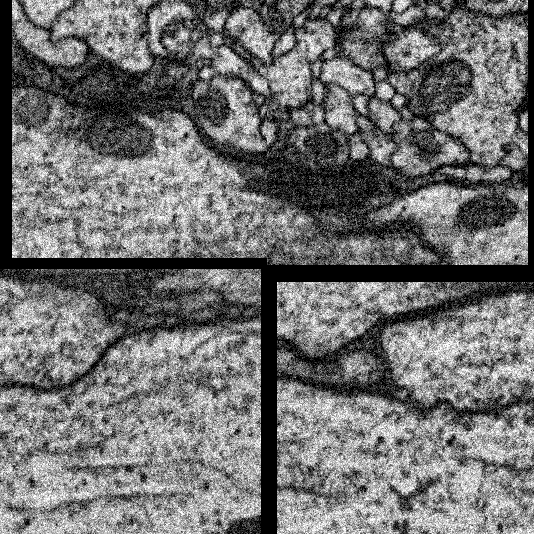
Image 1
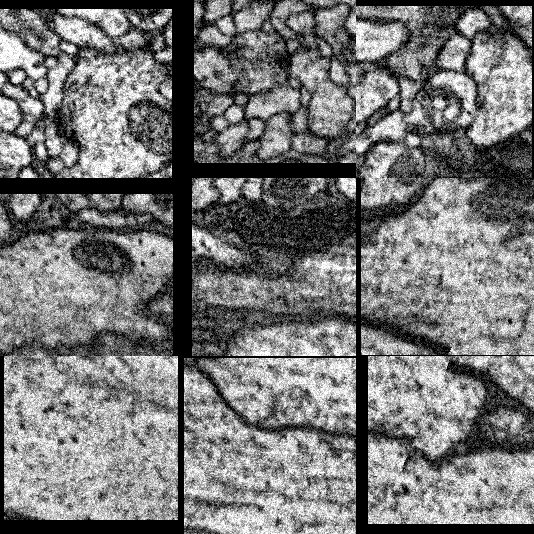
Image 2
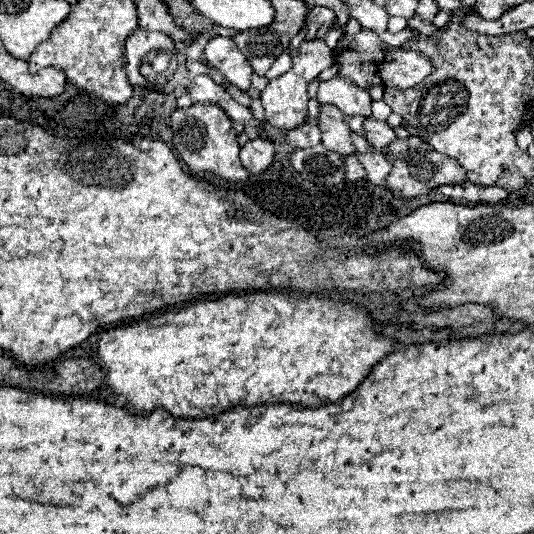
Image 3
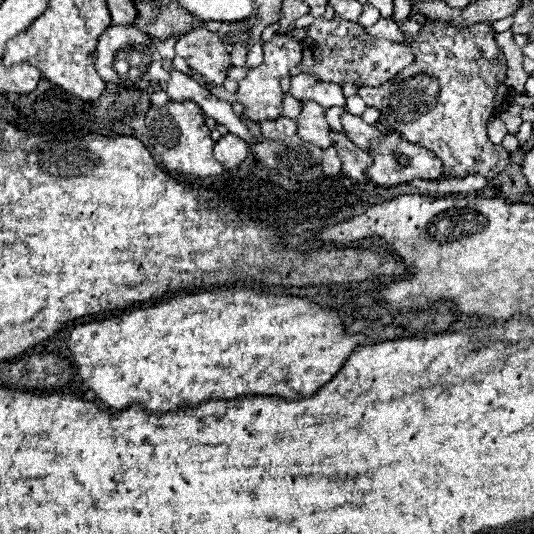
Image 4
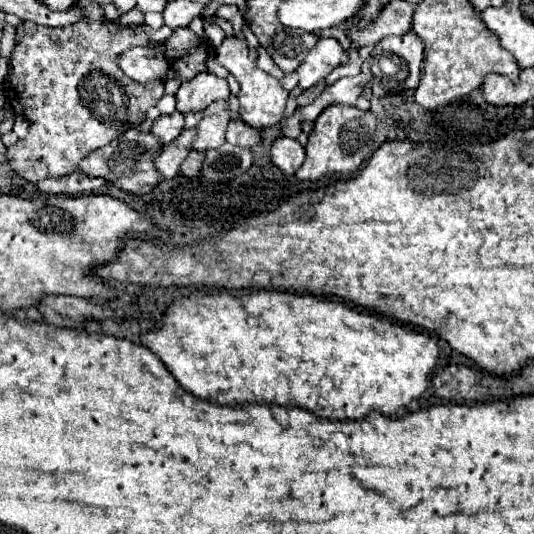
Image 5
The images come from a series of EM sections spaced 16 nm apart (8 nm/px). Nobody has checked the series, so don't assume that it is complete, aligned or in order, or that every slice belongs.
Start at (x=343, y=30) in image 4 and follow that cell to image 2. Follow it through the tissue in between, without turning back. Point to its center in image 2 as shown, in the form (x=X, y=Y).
(x=253, y=63)

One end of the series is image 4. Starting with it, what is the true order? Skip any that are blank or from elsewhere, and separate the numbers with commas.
4, 2, 1, 3, 5

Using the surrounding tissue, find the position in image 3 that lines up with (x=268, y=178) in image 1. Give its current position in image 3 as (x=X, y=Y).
(x=265, y=200)

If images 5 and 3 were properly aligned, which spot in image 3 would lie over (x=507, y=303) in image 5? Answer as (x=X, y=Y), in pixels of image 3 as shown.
(x=32, y=294)

